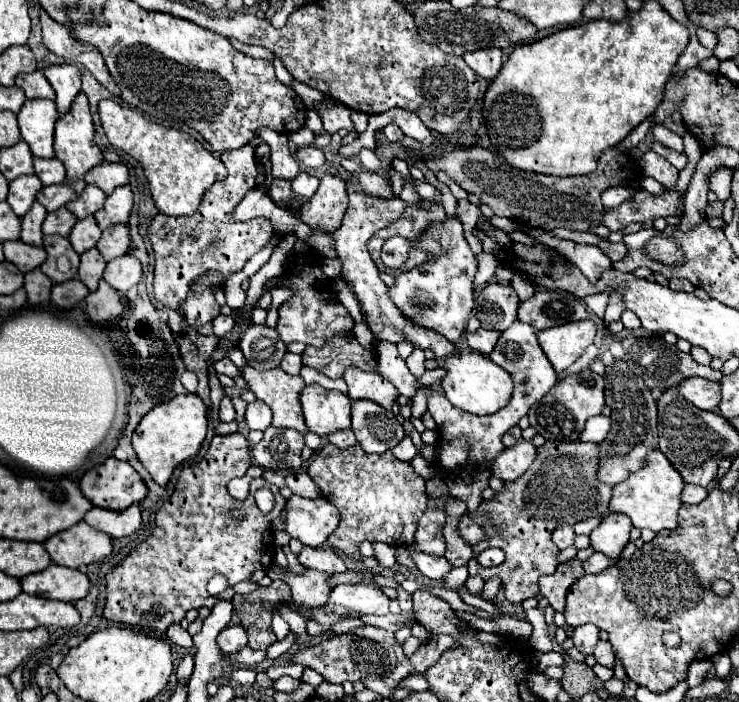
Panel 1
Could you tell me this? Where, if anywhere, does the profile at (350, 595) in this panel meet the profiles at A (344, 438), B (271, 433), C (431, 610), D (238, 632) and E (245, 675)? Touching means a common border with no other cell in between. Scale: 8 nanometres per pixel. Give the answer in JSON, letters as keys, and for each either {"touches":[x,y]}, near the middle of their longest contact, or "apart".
{"A":"apart","B":"apart","C":"apart","D":"apart","E":"apart"}

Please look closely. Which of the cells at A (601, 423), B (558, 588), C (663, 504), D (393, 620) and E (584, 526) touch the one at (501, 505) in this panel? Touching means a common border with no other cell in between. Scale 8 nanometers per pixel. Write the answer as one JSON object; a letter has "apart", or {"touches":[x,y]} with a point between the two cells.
{"A":{"touches":[588,442]},"B":{"touches":[544,575]},"C":{"touches":[610,498]},"D":"apart","E":{"touches":[585,518]}}

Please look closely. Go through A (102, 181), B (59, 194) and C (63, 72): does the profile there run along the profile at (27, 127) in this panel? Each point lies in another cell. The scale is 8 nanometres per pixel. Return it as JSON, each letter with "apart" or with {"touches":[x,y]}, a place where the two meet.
{"A":"apart","B":"apart","C":{"touches":[56,107]}}

